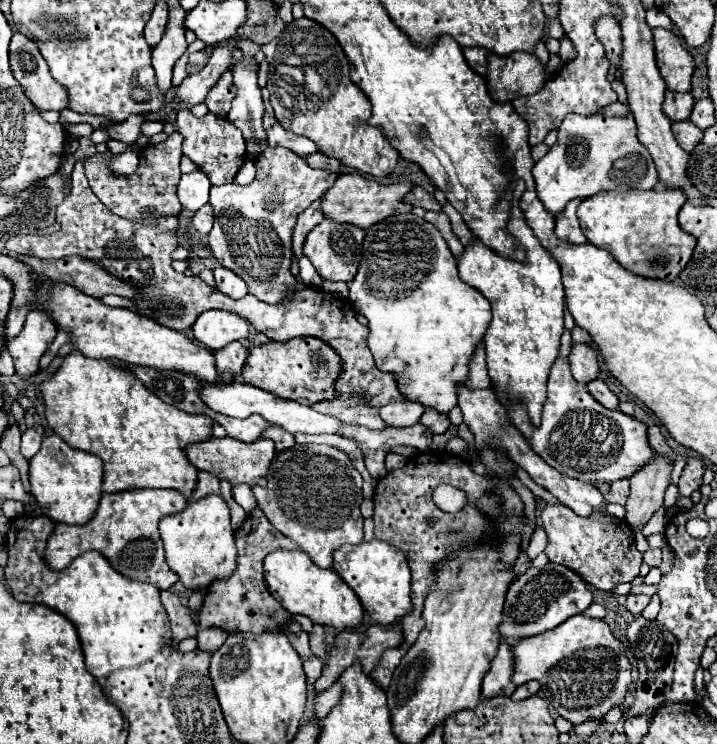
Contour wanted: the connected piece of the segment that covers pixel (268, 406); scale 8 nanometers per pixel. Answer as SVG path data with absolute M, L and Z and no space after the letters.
M234 382L234 384L202 384L202 398L206 400L206 404L226 416L232 418L244 418L250 414L260 414L264 420L268 420L270 424L278 424L282 426L286 432L296 434L296 432L304 432L304 434L336 434L342 430L342 422L334 416L328 414L320 414L316 412L312 406L304 406L286 398L278 398L262 388L256 388L252 384L244 384L244 382Z

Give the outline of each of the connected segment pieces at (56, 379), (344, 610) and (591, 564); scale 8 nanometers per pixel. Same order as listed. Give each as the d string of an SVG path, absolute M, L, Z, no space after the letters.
M78 350L70 352L60 368L42 382L40 392L44 396L44 416L48 426L72 448L96 454L104 462L104 492L120 492L130 488L174 488L184 492L192 500L192 488L196 486L196 466L184 456L184 448L192 442L208 440L212 434L212 420L204 414L188 414L178 410L158 396L154 396L132 372L120 366L116 360L86 358Z
M274 550L264 558L264 580L268 592L290 612L304 614L314 624L352 628L362 622L362 604L352 588L332 570L316 566L304 550Z
M556 504L546 506L540 514L542 528L548 534L546 556L556 562L564 564L578 572L590 586L598 590L612 590L622 582L632 582L640 574L642 554L636 550L634 532L624 520L616 520L604 512L596 512L596 516L580 518L568 506Z

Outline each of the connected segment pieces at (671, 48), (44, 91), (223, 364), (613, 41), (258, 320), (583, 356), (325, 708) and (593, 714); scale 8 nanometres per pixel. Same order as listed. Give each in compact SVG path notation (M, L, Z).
M654 28L652 32L656 64L666 86L674 92L690 92L690 78L694 70L694 60L690 52L682 46L680 38L672 30Z
M14 34L10 42L10 66L14 78L20 82L22 90L38 110L58 110L68 108L68 90L52 78L46 60L42 58L36 42L24 34Z
M230 342L228 346L216 350L214 354L216 354L216 368L218 368L222 380L232 382L234 376L238 376L240 368L244 366L248 348L244 348L242 342Z
M612 16L596 18L594 30L596 30L598 40L606 48L608 60L612 64L616 64L616 60L620 60L620 26L616 24L616 18L612 18Z
M304 288L298 292L296 298L288 300L288 304L278 304L278 306L268 306L256 300L252 294L246 294L240 300L230 300L228 296L222 294L222 308L240 314L258 332L264 332L266 336L278 342L286 342L298 336L316 336L332 344L332 348L340 352L342 362L344 362L344 372L340 374L340 380L336 380L336 396L366 394L372 400L370 404L376 404L376 406L404 400L404 394L398 390L396 376L390 372L382 372L374 364L372 352L368 348L368 328L356 320L356 312L348 304L348 300L328 294L324 290L318 290L318 288Z
M570 352L570 366L572 366L572 376L582 384L596 380L600 372L596 352Z
M336 682L330 688L326 688L324 692L318 692L316 694L316 698L314 698L314 714L316 714L316 718L322 720L330 712L332 704L336 704L336 700L340 698L340 692L342 692L342 688Z
M576 614L554 630L516 640L512 646L516 646L514 684L538 680L546 704L572 724L604 718L614 706L622 706L632 684L632 664L626 658L624 644L610 632L604 620L586 614Z

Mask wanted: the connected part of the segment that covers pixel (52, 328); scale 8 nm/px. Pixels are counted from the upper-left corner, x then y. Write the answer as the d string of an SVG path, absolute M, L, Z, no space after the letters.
M32 310L26 316L22 332L6 346L14 358L14 368L20 378L28 378L38 370L38 362L50 348L56 332L58 326L46 310Z

